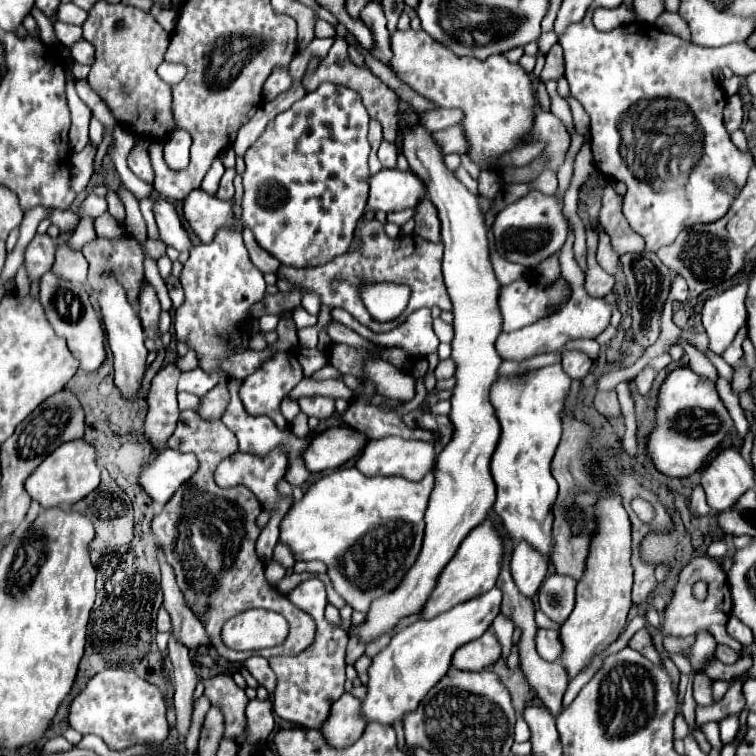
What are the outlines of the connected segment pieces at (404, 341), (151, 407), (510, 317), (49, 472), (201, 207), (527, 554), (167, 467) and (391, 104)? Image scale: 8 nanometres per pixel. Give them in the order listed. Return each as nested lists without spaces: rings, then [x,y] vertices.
[[[332,308],[330,316],[352,328],[354,332],[358,332],[362,338],[370,340],[372,344],[378,346],[400,346],[406,352],[412,354],[412,358],[424,358],[432,352],[436,352],[438,348],[438,338],[432,330],[432,316],[430,310],[414,310],[406,322],[402,322],[398,328],[390,330],[390,332],[382,332],[382,334],[374,334],[370,328],[362,326],[358,320],[354,320],[346,310],[342,308]]]
[[[174,362],[162,368],[150,386],[148,392],[148,414],[144,420],[144,436],[158,452],[166,440],[172,436],[178,422],[178,402],[176,402],[176,382],[180,370]]]
[[[564,278],[552,288],[540,290],[532,280],[518,280],[510,286],[504,286],[500,292],[500,312],[504,318],[504,332],[524,328],[568,300],[568,284]]]
[[[74,440],[58,446],[54,454],[50,454],[30,478],[26,478],[26,492],[30,492],[30,498],[36,500],[42,508],[48,506],[62,506],[70,508],[84,496],[88,496],[92,490],[96,490],[100,484],[100,470],[96,466],[96,450],[92,444],[84,440]]]
[[[202,188],[192,190],[182,200],[182,212],[188,226],[202,242],[210,242],[220,226],[232,226],[232,202],[218,200],[216,196],[206,194]]]
[[[518,542],[512,552],[510,572],[512,572],[512,578],[514,578],[520,594],[526,598],[534,598],[546,578],[548,564],[540,552],[530,548],[530,544]]]
[[[164,448],[142,468],[140,484],[158,506],[164,506],[196,470],[198,458],[194,458],[194,454]]]
[[[336,38],[336,40],[334,40],[334,46],[330,48],[328,56],[318,64],[318,68],[302,78],[302,86],[304,86],[308,92],[316,90],[322,82],[332,82],[332,84],[340,84],[340,86],[348,86],[348,88],[356,90],[356,92],[362,96],[364,106],[366,106],[370,118],[374,118],[374,120],[378,120],[378,122],[382,124],[382,128],[384,128],[384,140],[388,140],[388,142],[394,142],[394,140],[396,140],[396,136],[398,136],[398,132],[400,132],[398,96],[396,96],[380,78],[376,78],[368,68],[358,68],[356,64],[352,64],[350,54],[348,54],[348,44],[346,44],[344,38]]]

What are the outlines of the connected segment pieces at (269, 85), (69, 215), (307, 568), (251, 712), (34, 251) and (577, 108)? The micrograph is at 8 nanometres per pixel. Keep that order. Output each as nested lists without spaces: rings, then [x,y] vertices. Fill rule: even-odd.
[[[274,68],[268,76],[268,82],[264,84],[264,100],[274,100],[278,94],[286,92],[292,86],[292,78],[286,68]]]
[[[54,210],[50,214],[50,220],[52,220],[52,224],[56,224],[60,228],[62,234],[72,234],[80,222],[80,218],[70,210]]]
[[[314,560],[314,562],[296,562],[294,572],[316,572],[316,574],[320,574],[320,572],[326,572],[326,566],[318,560]]]
[[[250,700],[248,708],[246,708],[246,716],[248,716],[248,736],[252,744],[260,744],[264,742],[270,732],[274,730],[274,712],[272,712],[272,704],[270,700]]]
[[[34,236],[34,240],[26,248],[26,260],[24,268],[28,272],[30,282],[38,280],[44,272],[48,272],[54,264],[54,252],[56,252],[56,242],[48,236]]]
[[[570,98],[568,104],[570,104],[572,114],[574,114],[574,126],[576,126],[576,132],[578,132],[578,134],[588,132],[588,114],[582,110],[582,106],[580,106],[574,98]]]

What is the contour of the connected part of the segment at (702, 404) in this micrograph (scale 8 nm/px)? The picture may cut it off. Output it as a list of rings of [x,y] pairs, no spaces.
[[[676,368],[666,376],[658,392],[656,428],[650,434],[648,456],[662,474],[678,478],[690,476],[704,466],[706,458],[722,444],[730,430],[734,430],[734,422],[720,400],[714,382],[698,376],[690,368]]]

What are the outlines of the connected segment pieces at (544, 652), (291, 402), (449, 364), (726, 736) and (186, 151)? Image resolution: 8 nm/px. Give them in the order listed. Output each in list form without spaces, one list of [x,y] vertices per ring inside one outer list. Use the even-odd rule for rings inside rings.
[[[540,628],[536,632],[536,650],[544,660],[558,660],[562,654],[562,644],[558,640],[558,630],[546,630]]]
[[[286,396],[286,398],[282,400],[280,409],[289,424],[300,413],[298,401],[290,398],[289,396]]]
[[[442,360],[436,368],[436,380],[442,380],[442,378],[452,378],[454,376],[454,362],[452,360]]]
[[[728,716],[728,718],[720,720],[718,724],[720,724],[720,738],[722,738],[722,744],[730,744],[730,742],[736,738],[736,732],[738,732],[738,728],[740,728],[738,716]]]
[[[174,130],[172,138],[166,140],[166,146],[164,146],[164,162],[172,170],[186,168],[190,162],[190,144],[192,144],[192,138],[186,130]]]

